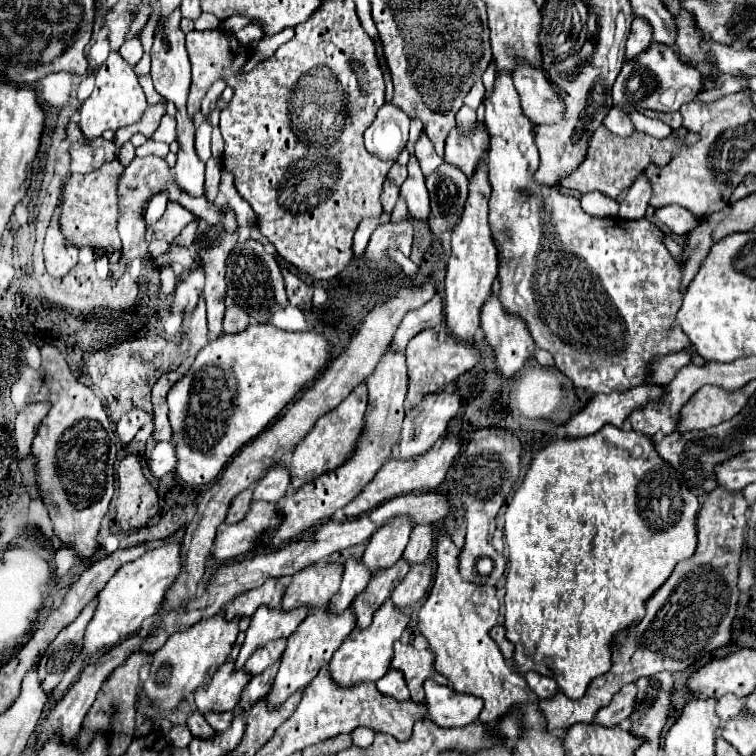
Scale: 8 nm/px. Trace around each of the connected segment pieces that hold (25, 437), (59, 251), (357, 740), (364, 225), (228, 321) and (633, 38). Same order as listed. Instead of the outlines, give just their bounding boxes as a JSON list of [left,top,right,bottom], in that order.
[[15,404,47,460],[43,216,79,278],[351,728,375,748],[353,212,389,258],[223,306,249,334],[625,18,653,58]]

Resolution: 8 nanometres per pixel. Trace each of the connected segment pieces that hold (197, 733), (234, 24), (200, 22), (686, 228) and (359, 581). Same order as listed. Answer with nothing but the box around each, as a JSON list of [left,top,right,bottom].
[[187,714,215,740],[222,16,249,33],[195,14,219,30],[655,206,699,236],[331,560,371,614]]

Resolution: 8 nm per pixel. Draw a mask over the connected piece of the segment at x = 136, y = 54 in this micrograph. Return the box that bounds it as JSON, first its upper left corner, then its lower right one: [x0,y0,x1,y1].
[119,36,143,66]

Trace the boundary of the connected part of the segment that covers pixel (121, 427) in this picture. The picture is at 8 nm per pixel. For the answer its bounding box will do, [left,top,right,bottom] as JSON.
[117,410,153,444]

